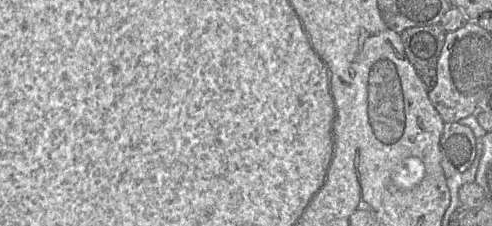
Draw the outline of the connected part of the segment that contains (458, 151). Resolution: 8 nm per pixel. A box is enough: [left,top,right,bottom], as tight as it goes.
[440,122,476,178]

